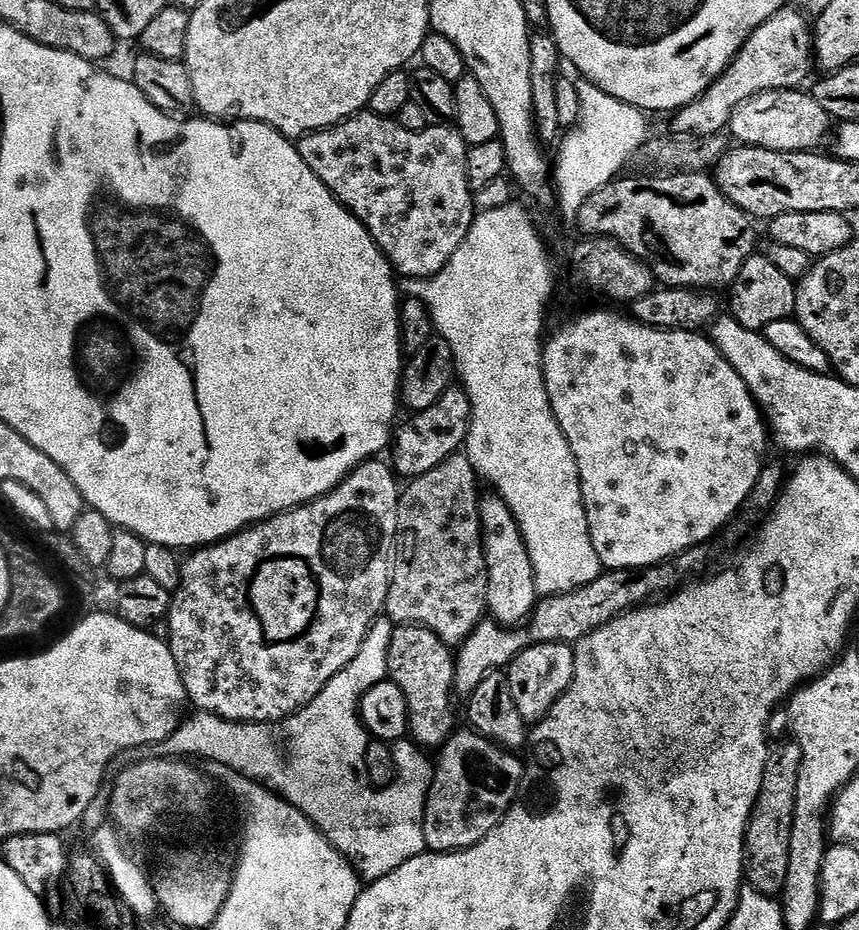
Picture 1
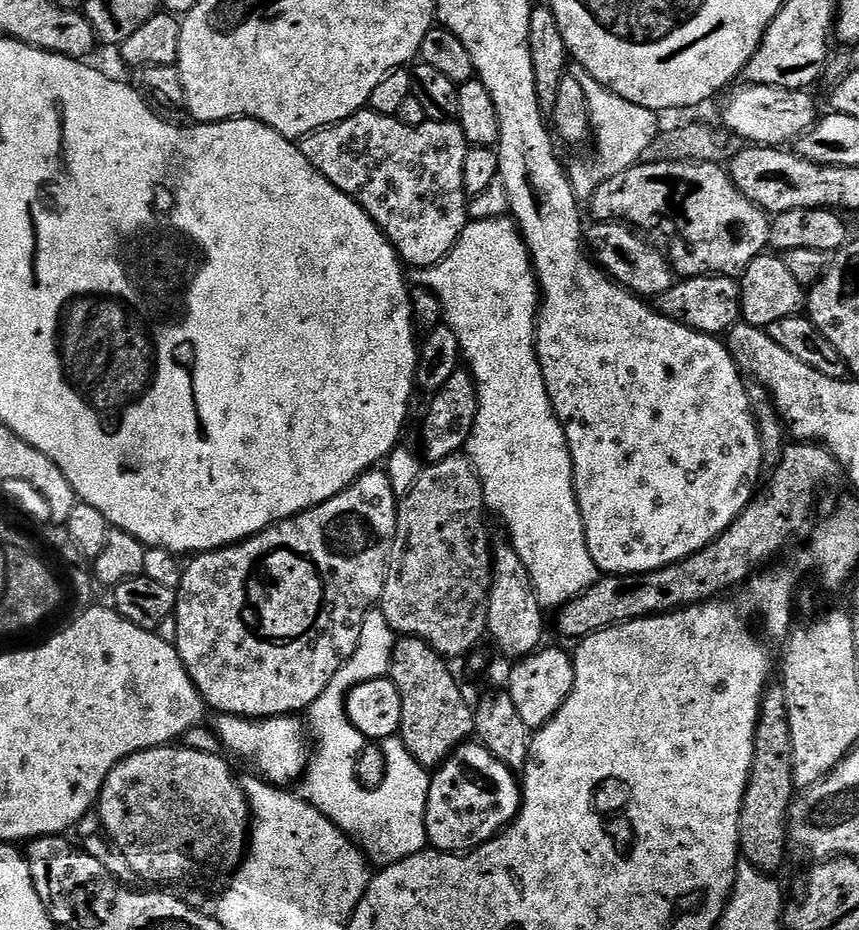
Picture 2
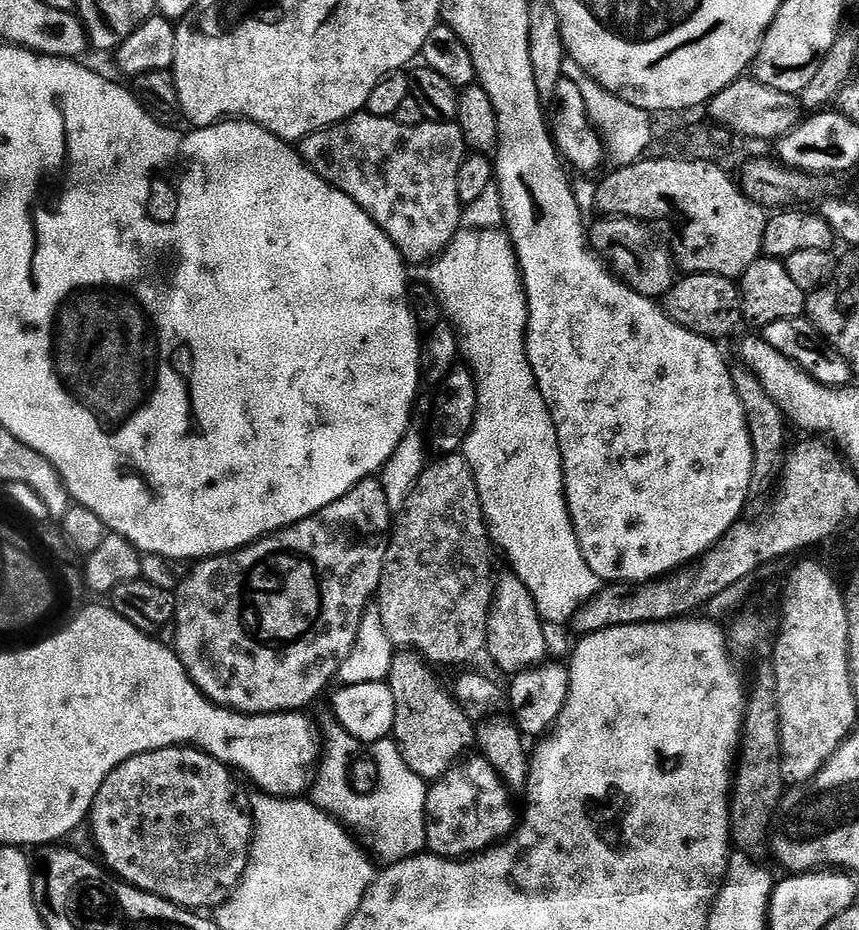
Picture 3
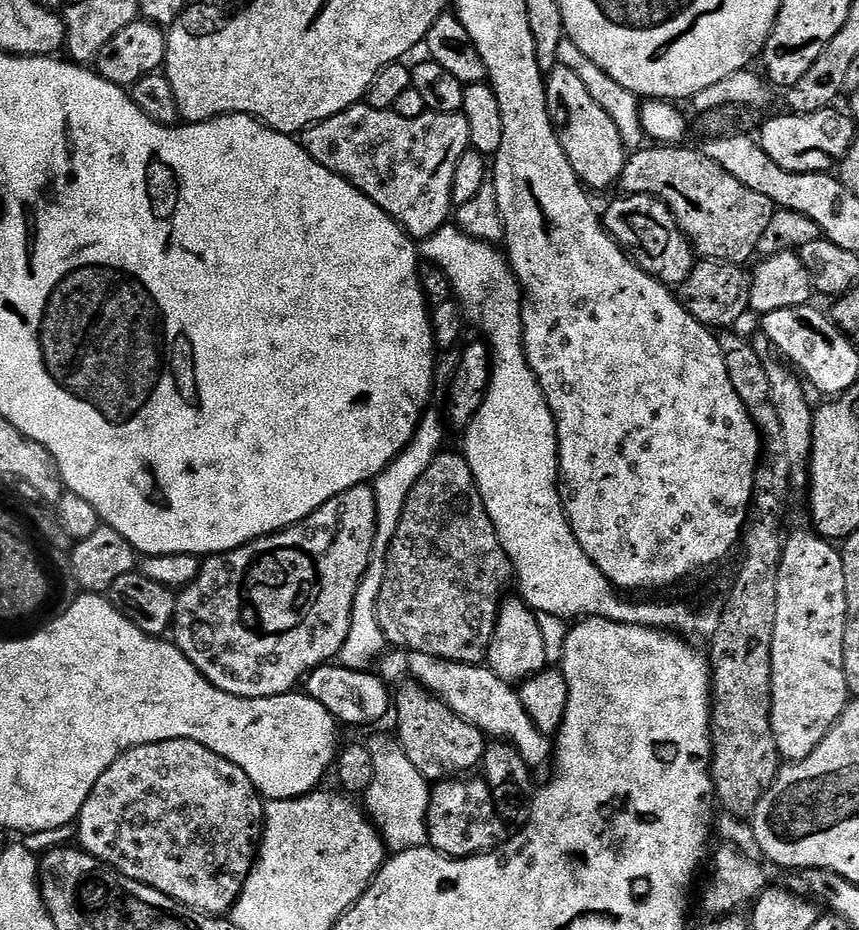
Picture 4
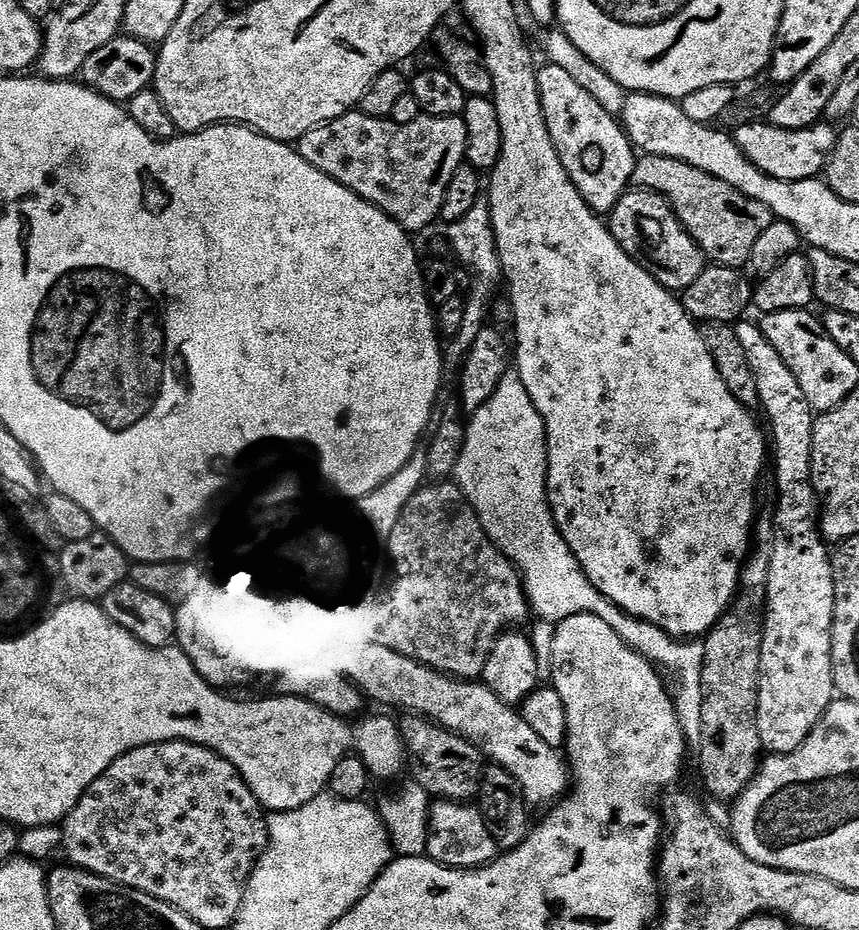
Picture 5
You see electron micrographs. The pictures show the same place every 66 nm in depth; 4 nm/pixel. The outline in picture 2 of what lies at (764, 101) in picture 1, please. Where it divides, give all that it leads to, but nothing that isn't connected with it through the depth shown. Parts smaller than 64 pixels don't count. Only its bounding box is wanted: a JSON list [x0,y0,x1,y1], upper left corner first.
[722,85,818,147]

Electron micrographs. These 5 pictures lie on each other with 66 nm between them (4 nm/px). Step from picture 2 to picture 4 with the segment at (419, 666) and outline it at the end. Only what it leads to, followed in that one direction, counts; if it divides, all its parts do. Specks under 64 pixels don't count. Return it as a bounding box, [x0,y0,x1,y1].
[394,683,486,782]

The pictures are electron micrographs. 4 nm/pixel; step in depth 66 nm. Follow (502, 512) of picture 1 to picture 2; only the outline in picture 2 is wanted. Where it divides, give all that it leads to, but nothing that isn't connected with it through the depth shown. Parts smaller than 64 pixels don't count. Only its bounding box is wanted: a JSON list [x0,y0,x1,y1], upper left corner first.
[487,542,545,662]

